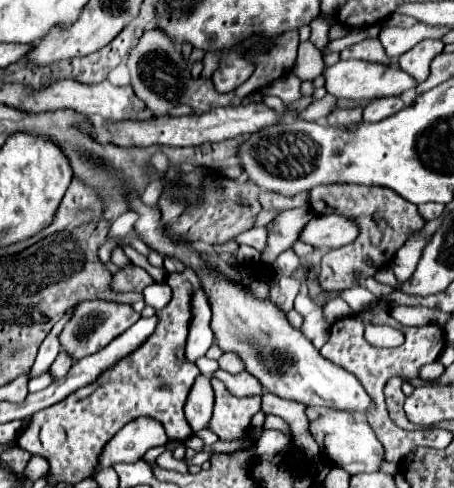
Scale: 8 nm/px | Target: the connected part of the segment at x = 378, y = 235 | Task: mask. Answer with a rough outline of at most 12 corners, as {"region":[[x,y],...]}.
{"region":[[363,185],[313,187],[315,213],[359,237],[321,259],[319,287],[345,291],[389,267],[425,225],[417,207]]}

